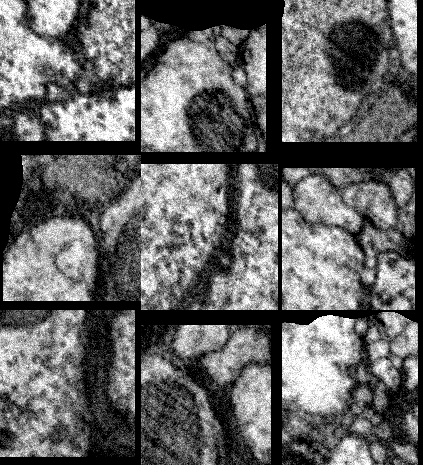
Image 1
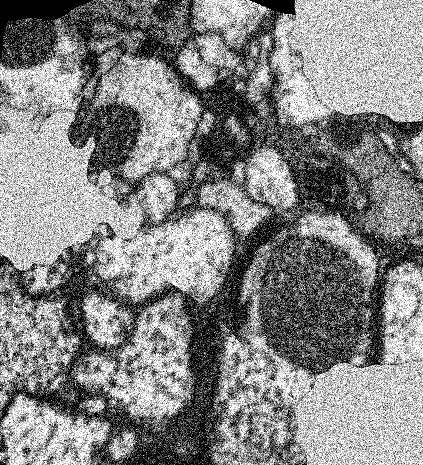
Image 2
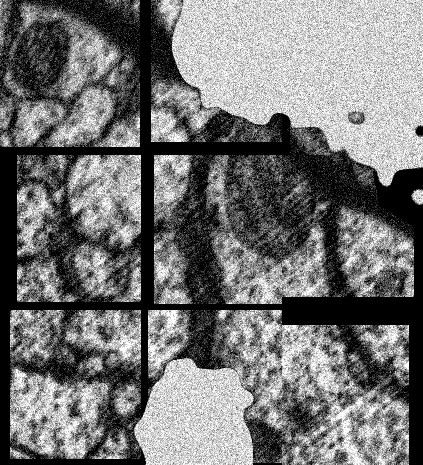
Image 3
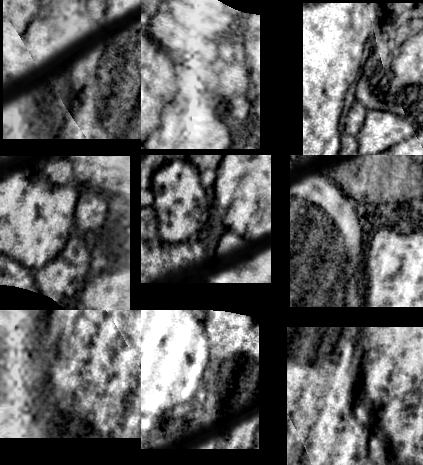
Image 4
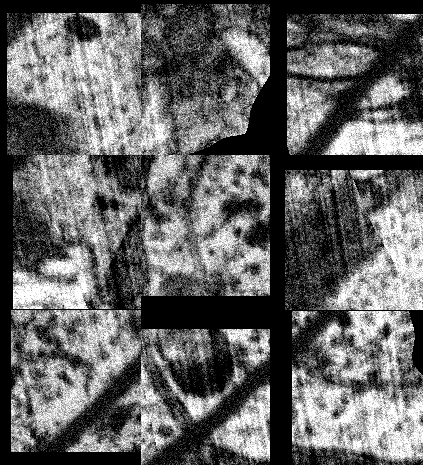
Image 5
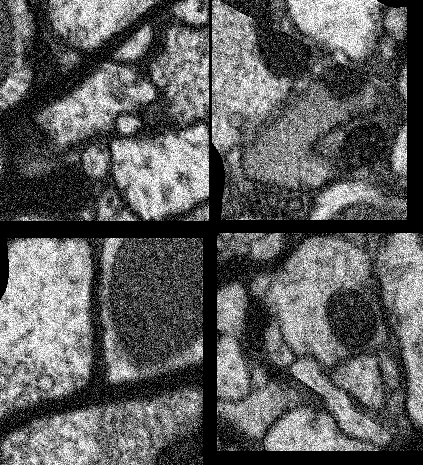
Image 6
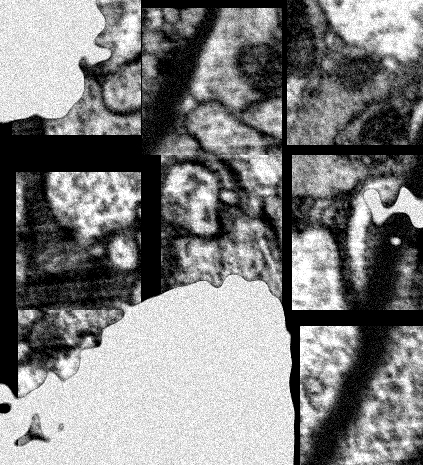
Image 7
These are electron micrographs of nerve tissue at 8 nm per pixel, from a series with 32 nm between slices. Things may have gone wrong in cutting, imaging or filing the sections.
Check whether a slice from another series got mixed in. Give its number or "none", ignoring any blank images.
5

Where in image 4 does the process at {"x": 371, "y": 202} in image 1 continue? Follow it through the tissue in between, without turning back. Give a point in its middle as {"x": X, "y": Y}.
{"x": 381, "y": 129}

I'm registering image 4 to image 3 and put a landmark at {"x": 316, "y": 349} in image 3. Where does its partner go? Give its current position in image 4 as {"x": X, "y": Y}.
{"x": 338, "y": 431}

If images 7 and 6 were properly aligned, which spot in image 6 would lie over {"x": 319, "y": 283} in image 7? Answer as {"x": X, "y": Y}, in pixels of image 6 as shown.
{"x": 73, "y": 298}

